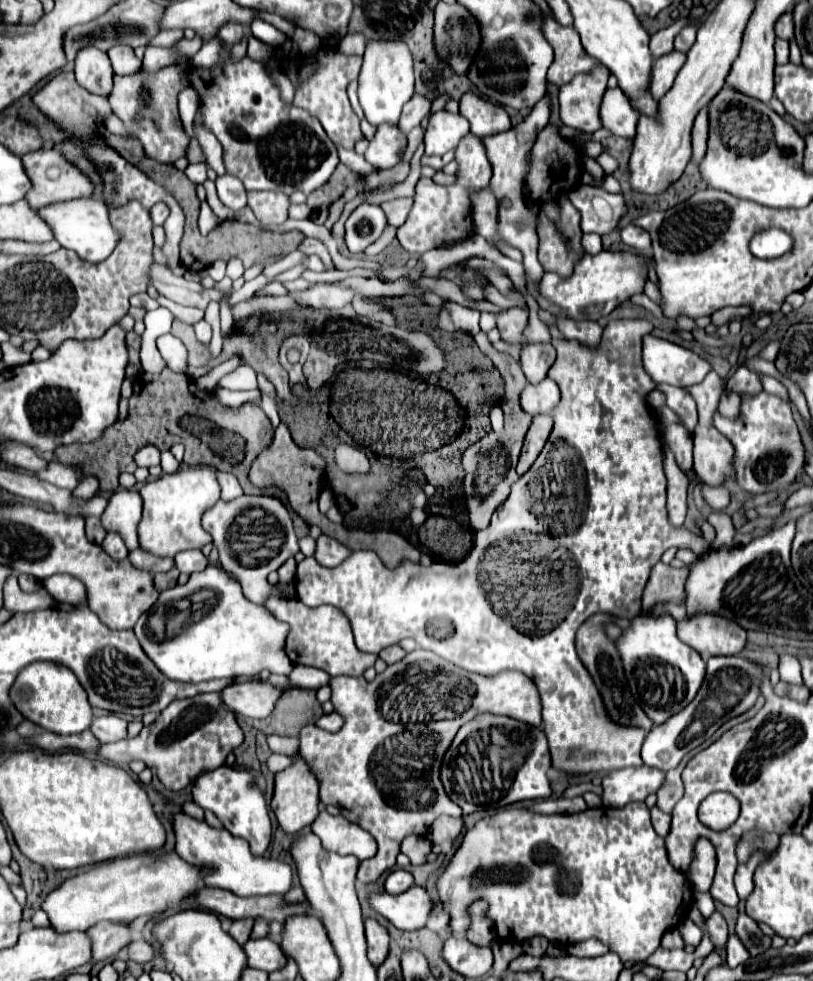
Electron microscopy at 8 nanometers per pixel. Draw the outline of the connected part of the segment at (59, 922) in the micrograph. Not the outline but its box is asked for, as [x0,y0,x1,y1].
[41,851,207,933]

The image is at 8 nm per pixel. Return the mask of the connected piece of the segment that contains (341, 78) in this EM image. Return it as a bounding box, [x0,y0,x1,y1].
[293,51,363,149]

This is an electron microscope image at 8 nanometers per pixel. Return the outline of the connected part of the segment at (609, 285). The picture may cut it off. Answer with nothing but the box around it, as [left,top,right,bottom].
[527,251,645,319]

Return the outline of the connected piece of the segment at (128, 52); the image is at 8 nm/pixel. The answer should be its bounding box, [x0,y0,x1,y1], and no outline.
[107,45,141,75]

